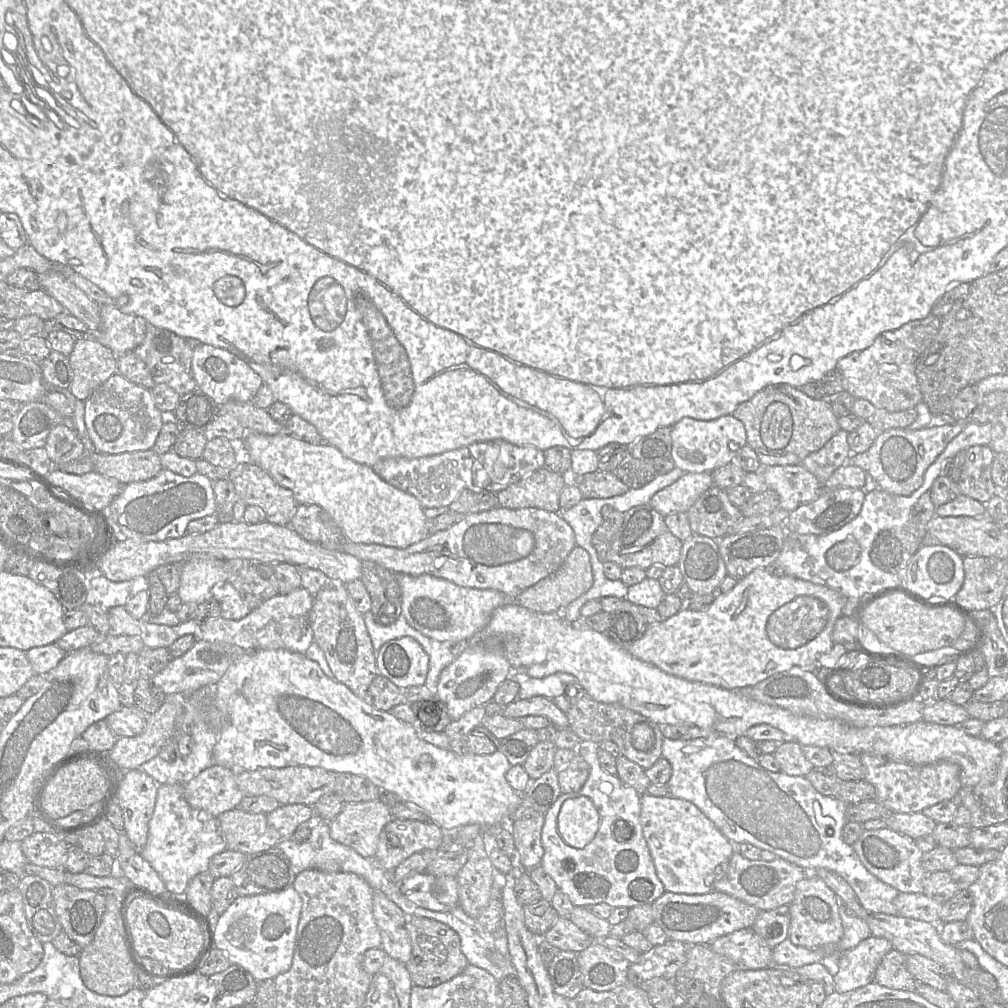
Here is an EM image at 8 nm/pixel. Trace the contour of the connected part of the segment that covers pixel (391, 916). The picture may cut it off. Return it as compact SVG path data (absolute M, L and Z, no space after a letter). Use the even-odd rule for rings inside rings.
M381 891L373 894L373 916L381 935L381 948L391 958L406 964L412 950L406 928L407 916Z

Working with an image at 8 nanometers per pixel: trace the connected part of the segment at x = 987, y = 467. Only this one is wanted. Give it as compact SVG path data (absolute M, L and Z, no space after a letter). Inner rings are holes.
M988 445L972 446L965 450L965 461L958 481L961 495L984 504L994 496L991 469L995 455Z

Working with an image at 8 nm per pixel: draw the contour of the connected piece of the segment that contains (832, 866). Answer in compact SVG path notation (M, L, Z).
M724 734L690 740L664 737L662 758L667 759L672 767L667 783L671 796L693 803L733 844L749 843L768 850L807 872L819 868L834 871L852 887L864 909L872 913L898 915L893 901L900 892L871 874L853 846L842 838L849 807L843 800L820 794L804 776L790 776L782 771L774 773L763 768L735 744L733 737Z

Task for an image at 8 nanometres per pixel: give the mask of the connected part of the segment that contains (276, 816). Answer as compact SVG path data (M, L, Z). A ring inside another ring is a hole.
M304 804L280 805L267 814L267 822L279 835L279 842L291 839L295 830L315 816L312 806Z

